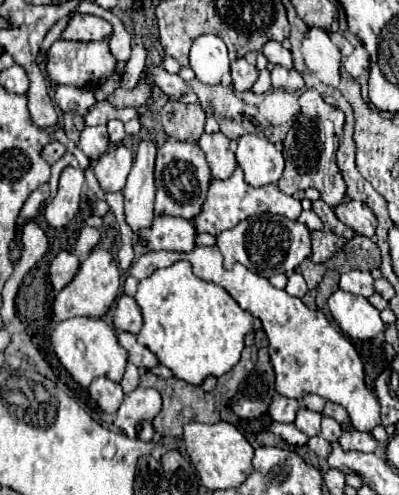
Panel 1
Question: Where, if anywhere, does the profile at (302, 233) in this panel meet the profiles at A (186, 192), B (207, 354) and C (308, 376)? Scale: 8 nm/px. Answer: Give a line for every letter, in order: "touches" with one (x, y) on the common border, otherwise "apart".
A: apart
B: apart
C: touches (238, 262)

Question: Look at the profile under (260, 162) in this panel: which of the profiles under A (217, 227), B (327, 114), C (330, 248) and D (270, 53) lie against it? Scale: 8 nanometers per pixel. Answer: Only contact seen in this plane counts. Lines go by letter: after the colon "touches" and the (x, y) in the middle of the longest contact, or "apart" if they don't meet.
A: touches (250, 184)
B: touches (284, 165)
C: apart
D: apart

